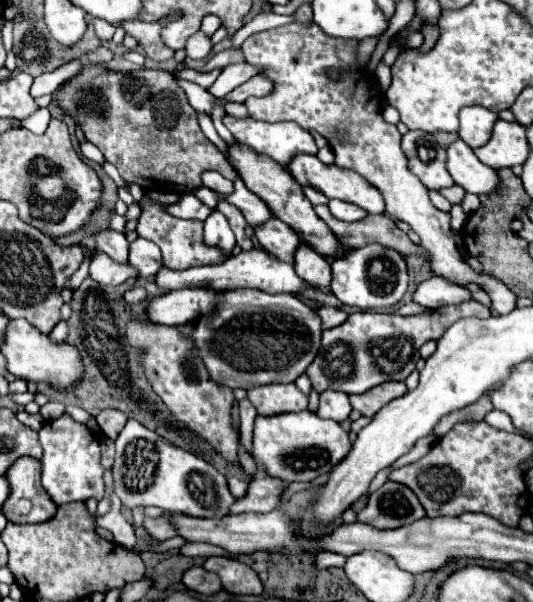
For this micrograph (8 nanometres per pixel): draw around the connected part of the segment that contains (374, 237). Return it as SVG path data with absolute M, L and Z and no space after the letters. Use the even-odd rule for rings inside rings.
M315 206L315 214L321 220L325 220L325 224L329 224L329 230L335 234L339 244L345 246L347 250L377 242L381 246L397 250L403 256L407 256L407 254L423 254L421 246L413 244L409 240L409 236L403 230L399 230L395 226L395 222L387 214L375 214L375 216L369 214L367 218L363 218L359 222L337 220L329 212L327 206Z

